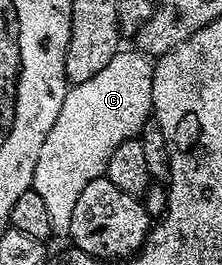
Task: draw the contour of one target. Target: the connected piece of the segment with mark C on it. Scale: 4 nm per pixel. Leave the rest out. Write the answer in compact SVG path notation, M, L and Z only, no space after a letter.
M118 51L114 55L114 59L110 59L110 63L106 63L106 67L102 67L102 71L98 71L98 75L94 75L94 79L86 79L86 83L78 83L69 88L66 99L62 103L62 109L58 111L58 119L54 119L54 127L50 127L50 131L42 143L42 151L38 151L38 167L34 167L32 188L36 189L38 195L42 195L43 201L46 202L46 208L50 211L50 223L57 234L67 234L68 228L70 227L70 215L74 215L74 203L78 203L78 195L82 195L82 189L94 179L98 179L107 174L110 155L114 155L114 151L123 141L133 140L133 138L139 134L140 130L144 128L146 122L149 120L150 114L152 113L153 62L149 60L145 54L139 51L131 51L132 53L124 52L125 51Z

